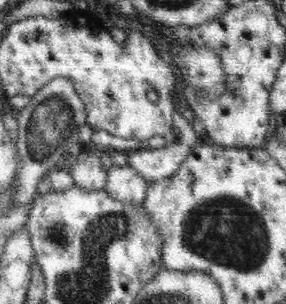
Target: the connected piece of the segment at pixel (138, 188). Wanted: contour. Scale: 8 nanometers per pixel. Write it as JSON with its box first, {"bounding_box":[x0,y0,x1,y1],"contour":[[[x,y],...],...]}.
{"bounding_box":[104,165,150,204],"contour":[[[113,165],[108,169],[108,179],[104,190],[122,203],[143,204],[146,191],[150,187],[145,179],[142,179],[133,167],[125,165]]]}

